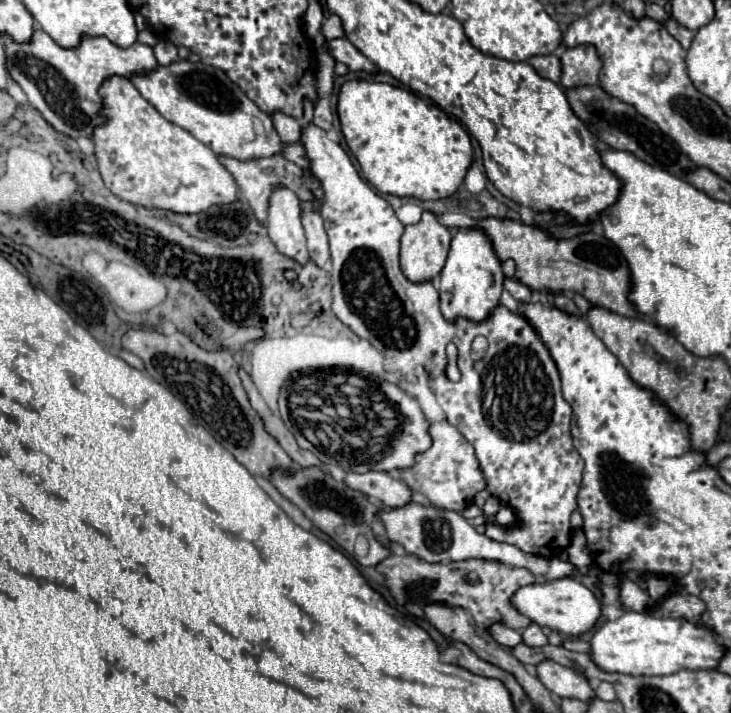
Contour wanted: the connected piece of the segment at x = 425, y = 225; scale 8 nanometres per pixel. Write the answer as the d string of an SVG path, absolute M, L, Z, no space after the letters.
M424 212L420 222L406 226L406 230L402 234L402 246L400 246L402 272L412 282L432 280L444 268L444 262L446 262L446 256L450 250L450 240L452 240L452 234L444 224L440 224L438 216L434 212Z

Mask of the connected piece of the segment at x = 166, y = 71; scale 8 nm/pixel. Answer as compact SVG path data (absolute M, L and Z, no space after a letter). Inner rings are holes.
M176 60L168 66L158 64L146 74L134 74L132 84L166 120L188 130L216 154L226 154L236 160L252 160L282 150L282 140L268 114L260 112L260 108L256 108L256 104L248 100L248 96L244 96L244 92L240 92L240 88L218 68L204 62ZM256 120L260 124L254 124Z

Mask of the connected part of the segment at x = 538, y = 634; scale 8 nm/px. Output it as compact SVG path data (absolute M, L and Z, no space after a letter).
M530 624L530 626L524 630L522 640L526 645L531 647L541 647L548 644L548 638L538 624Z

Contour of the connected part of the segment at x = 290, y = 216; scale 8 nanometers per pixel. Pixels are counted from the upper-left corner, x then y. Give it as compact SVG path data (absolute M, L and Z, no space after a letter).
M274 188L268 200L268 236L276 248L298 260L308 262L306 236L300 224L300 200L290 188Z

